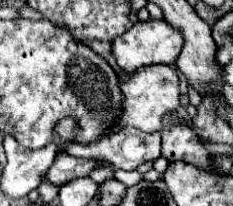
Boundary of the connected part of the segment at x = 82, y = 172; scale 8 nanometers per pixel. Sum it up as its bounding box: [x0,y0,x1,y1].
[44,154,100,186]

